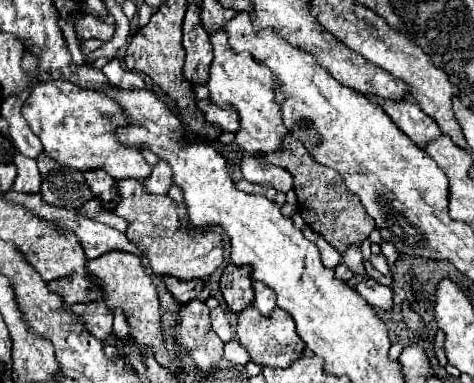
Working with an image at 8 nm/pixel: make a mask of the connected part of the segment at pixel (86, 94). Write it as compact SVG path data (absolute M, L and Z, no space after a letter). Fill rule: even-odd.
M68 81L38 83L28 95L22 107L22 115L30 123L34 135L42 141L46 155L54 157L60 165L86 171L86 183L90 185L96 199L100 199L104 205L114 207L118 203L120 195L116 191L116 181L130 177L146 179L152 171L138 147L126 147L118 143L114 127L122 127L126 119L122 119L122 107L118 107L118 103L114 103L114 99L106 93L80 89Z

